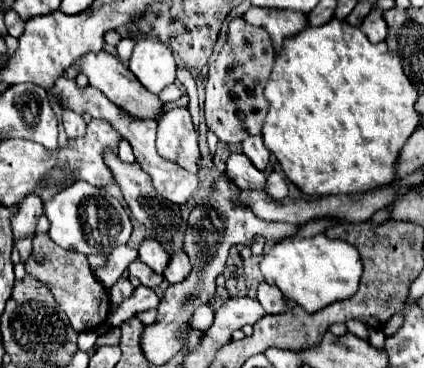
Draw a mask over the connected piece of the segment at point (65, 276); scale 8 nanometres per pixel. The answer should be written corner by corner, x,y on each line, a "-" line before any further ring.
37,234
33,238
33,254
29,256
25,268
33,278
51,286
57,304
65,310
77,332
95,330
107,320
111,306
109,294
103,288
103,284
93,276
87,256
59,248
57,244
53,244
53,240
49,240
49,234

